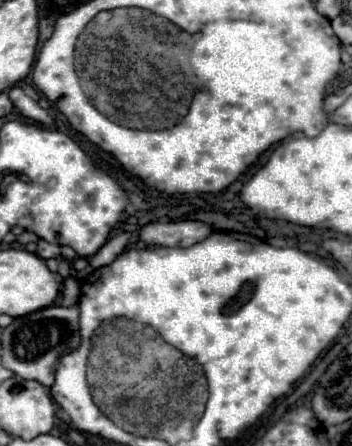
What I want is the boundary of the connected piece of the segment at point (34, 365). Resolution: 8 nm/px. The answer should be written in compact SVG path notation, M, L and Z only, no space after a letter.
M48 306L28 316L16 318L2 334L2 364L26 380L38 380L42 386L52 386L60 356L80 346L80 310L72 306Z

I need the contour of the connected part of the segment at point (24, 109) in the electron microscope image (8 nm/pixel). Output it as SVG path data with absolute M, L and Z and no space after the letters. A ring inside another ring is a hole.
M14 86L8 94L10 94L14 106L16 106L26 118L30 118L30 120L34 120L34 122L38 122L38 124L50 124L50 122L52 122L50 114L48 114L44 108L40 108L32 98L28 98L28 96L22 92L22 88Z

